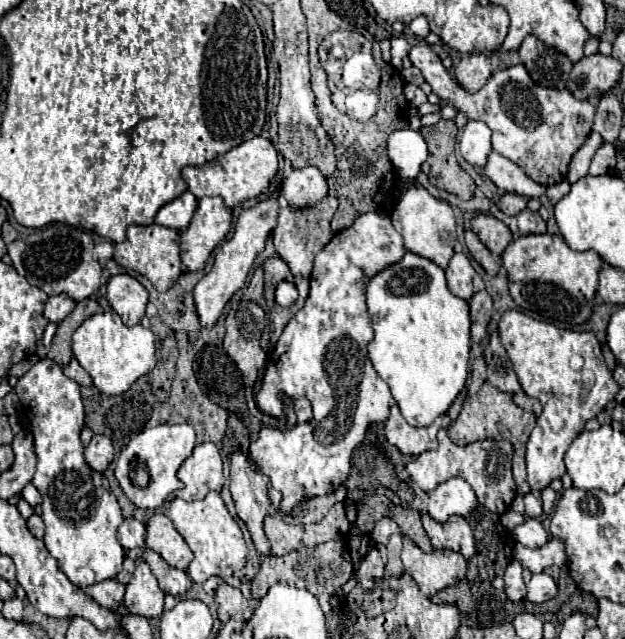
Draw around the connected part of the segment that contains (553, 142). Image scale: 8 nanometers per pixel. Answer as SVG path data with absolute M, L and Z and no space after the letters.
M426 42L416 44L410 50L410 60L420 68L422 76L440 100L454 104L454 108L464 112L470 120L482 120L492 130L494 152L512 160L538 184L550 186L566 178L572 156L592 130L596 108L588 100L576 100L568 90L542 88L534 84L522 64L492 74L480 90L468 92L450 76L438 54Z

